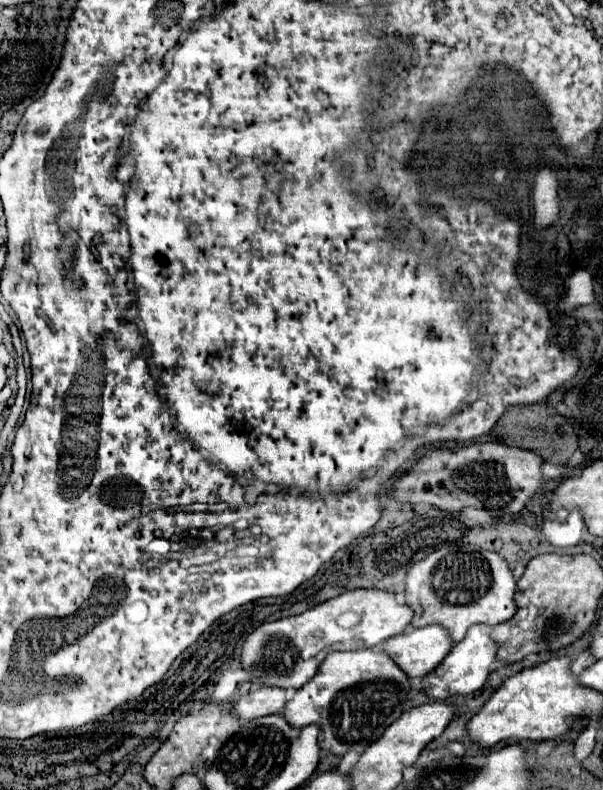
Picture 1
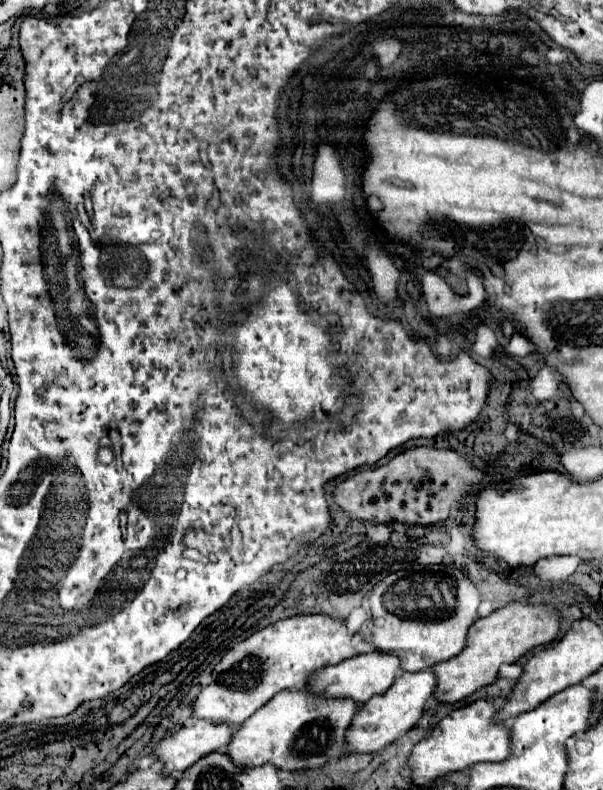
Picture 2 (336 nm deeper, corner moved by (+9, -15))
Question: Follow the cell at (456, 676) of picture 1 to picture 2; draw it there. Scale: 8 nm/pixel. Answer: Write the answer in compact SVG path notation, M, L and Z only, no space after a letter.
M421 670L413 674L401 672L385 694L371 696L369 702L365 702L353 716L351 728L347 730L345 736L345 750L351 754L375 754L387 744L401 738L421 718L425 704L433 696L433 690L435 690L435 674L431 670Z

